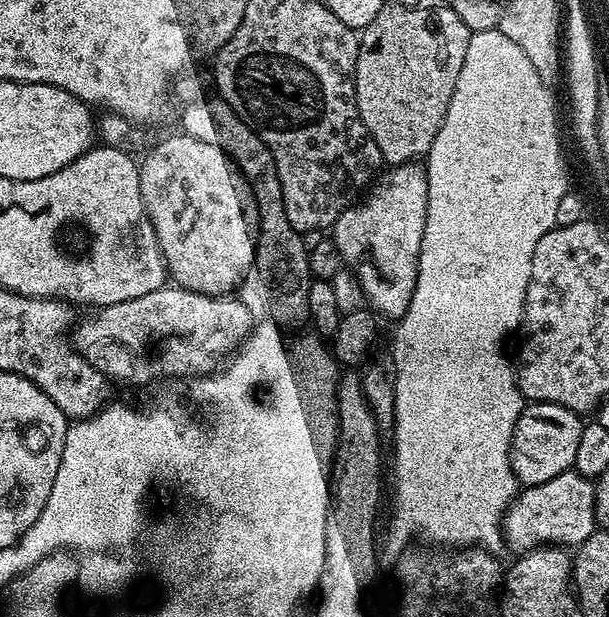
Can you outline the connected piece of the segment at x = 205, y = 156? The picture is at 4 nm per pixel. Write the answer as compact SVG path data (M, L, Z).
M177 131L173 137L160 141L139 162L140 186L144 206L156 232L164 256L166 273L177 286L201 293L207 297L223 297L247 275L256 264L256 235L260 232L258 203L250 183L242 171L214 143L194 139L188 133Z

